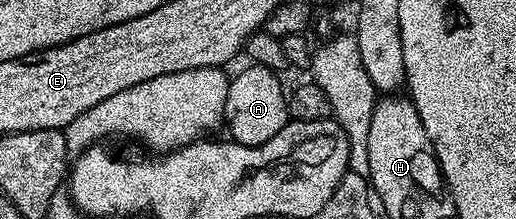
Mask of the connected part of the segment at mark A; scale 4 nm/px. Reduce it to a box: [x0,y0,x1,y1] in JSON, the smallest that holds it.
[224,64,289,146]

